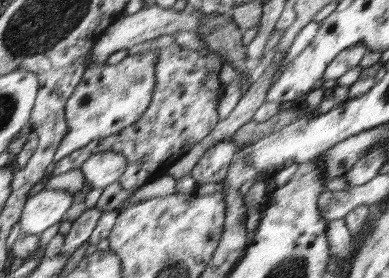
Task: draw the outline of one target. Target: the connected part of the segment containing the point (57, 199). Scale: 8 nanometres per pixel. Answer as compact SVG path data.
M48 190L28 198L20 214L19 226L22 235L41 235L43 230L60 222L64 212L73 205L73 196L61 190Z

